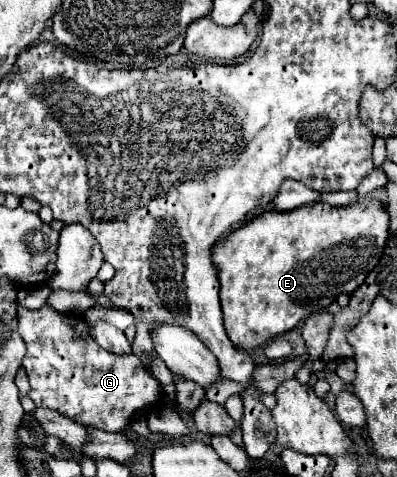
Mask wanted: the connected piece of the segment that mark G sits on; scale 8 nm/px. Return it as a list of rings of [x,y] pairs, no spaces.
[[[47,304],[39,310],[19,306],[17,320],[27,346],[23,366],[31,384],[29,398],[35,406],[53,408],[87,428],[121,432],[135,414],[145,414],[163,398],[157,380],[141,366],[139,358],[105,352],[91,338],[81,314],[61,314]]]

